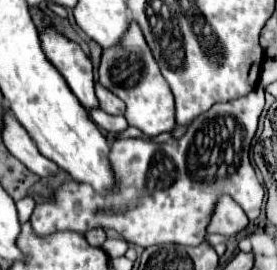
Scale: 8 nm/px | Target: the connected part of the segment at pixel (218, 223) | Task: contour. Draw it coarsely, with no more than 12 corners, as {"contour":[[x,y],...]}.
{"contour":[[230,195],[214,205],[206,231],[232,237],[248,225]]}

